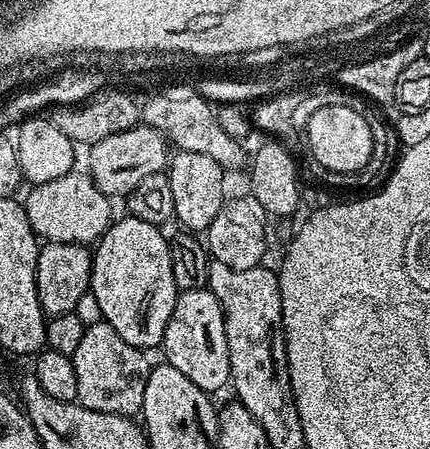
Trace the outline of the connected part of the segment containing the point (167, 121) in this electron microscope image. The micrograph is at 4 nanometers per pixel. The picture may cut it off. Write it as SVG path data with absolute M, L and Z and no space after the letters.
M192 85L169 86L166 90L151 95L141 106L141 122L161 131L177 150L203 152L211 156L224 171L236 171L246 165L246 147L227 136L223 128L219 128L219 122L215 120L214 107L203 95L198 94Z

